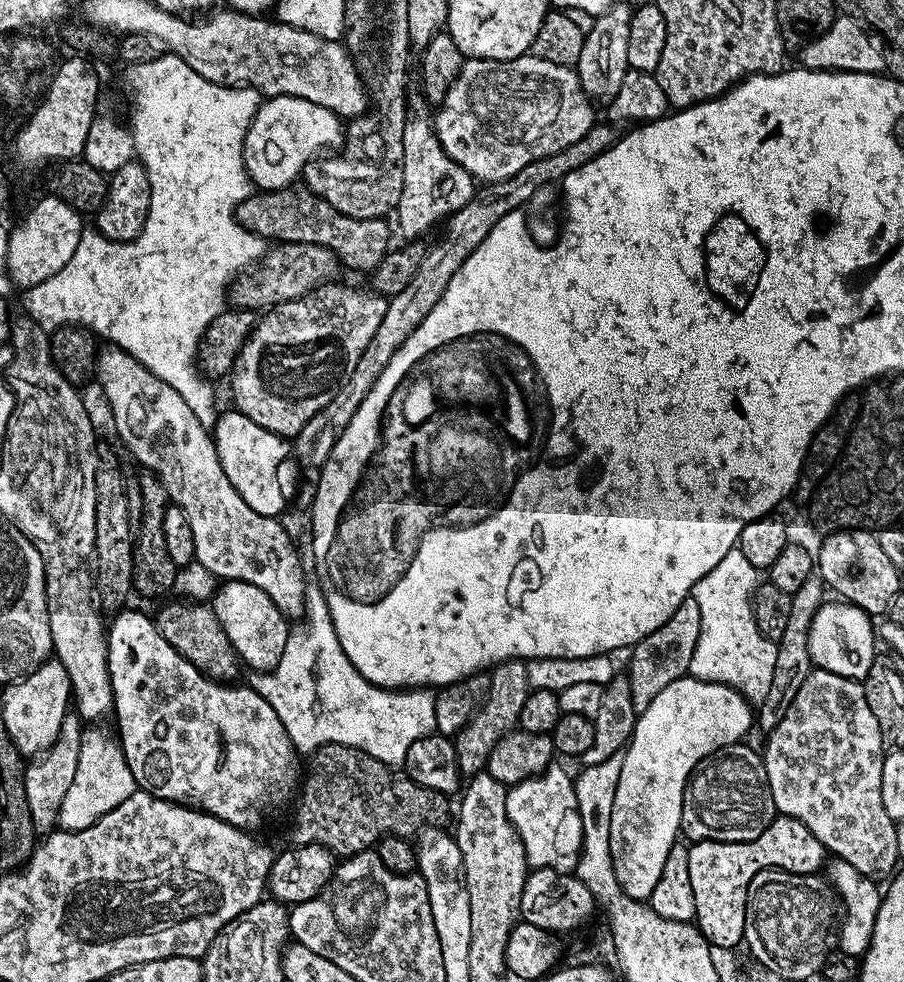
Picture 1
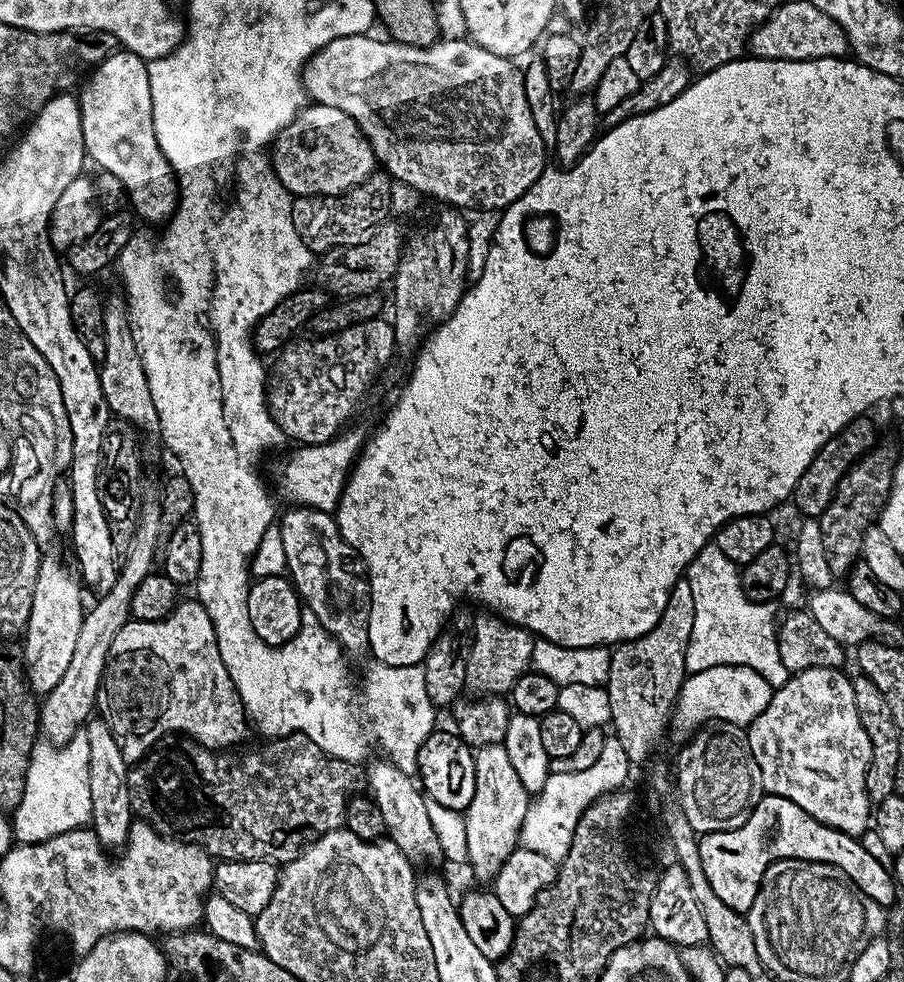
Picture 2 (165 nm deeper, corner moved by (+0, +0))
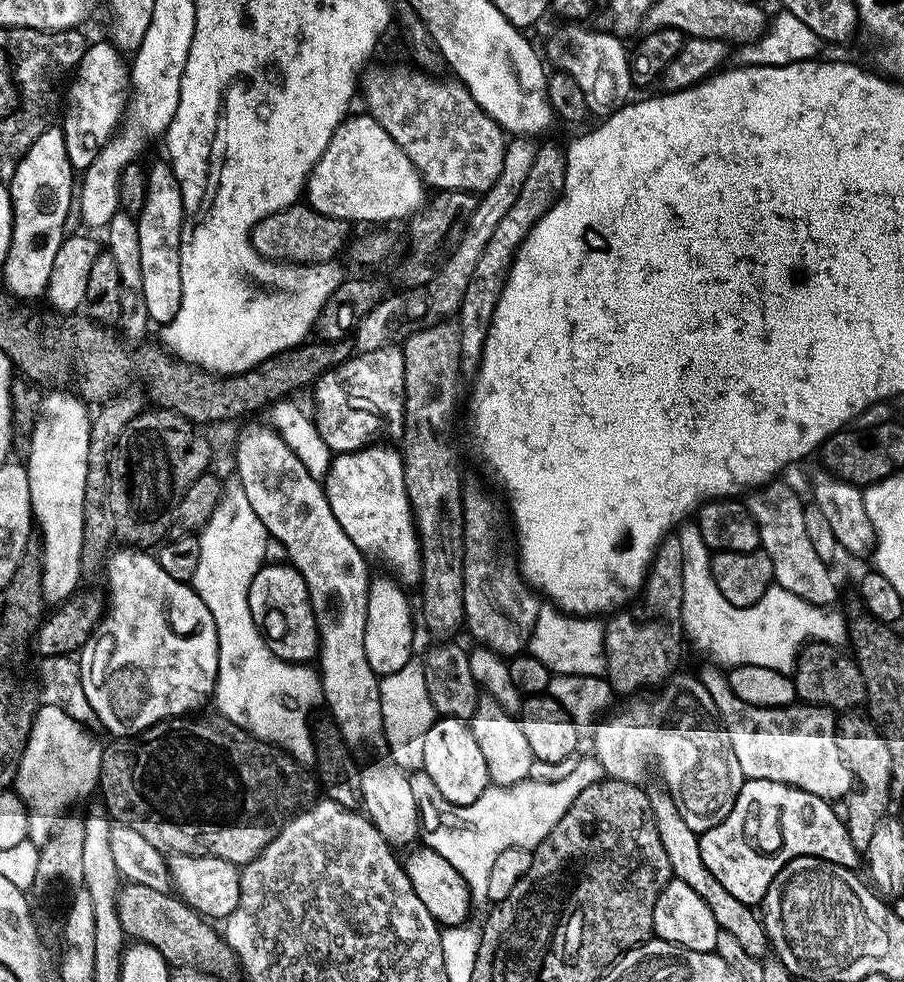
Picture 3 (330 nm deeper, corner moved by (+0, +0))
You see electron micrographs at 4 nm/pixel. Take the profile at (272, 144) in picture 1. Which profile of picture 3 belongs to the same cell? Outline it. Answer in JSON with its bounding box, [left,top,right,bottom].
[306,115,426,220]

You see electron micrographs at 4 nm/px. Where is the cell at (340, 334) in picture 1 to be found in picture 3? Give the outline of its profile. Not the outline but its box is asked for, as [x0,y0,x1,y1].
[314,344,405,454]

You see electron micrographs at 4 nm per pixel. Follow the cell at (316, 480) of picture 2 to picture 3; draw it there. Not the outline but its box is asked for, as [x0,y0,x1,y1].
[322,442,422,585]

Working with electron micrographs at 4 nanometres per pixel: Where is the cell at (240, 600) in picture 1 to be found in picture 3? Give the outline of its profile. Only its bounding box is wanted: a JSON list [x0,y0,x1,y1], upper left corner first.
[248,562,320,664]

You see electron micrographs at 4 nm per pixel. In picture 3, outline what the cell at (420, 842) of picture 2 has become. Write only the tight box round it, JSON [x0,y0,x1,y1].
[236,428,384,746]

